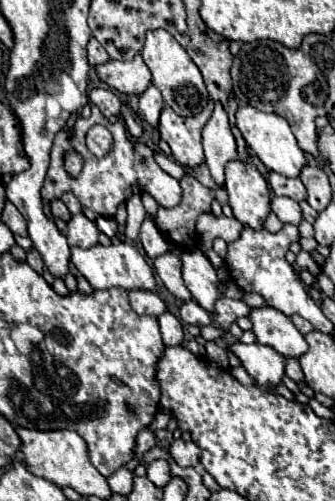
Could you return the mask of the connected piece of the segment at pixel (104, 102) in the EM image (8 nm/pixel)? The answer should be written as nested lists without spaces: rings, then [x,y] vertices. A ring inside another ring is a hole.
[[[93,89],[89,93],[89,99],[101,109],[101,113],[105,117],[113,117],[113,115],[121,113],[121,101],[119,101],[119,97],[113,91],[109,91],[109,89]]]

